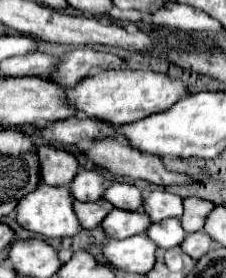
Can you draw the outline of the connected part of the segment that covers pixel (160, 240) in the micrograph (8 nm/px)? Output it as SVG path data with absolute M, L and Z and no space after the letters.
M163 219L161 223L153 223L145 235L159 247L169 249L175 245L181 245L181 239L185 239L185 231L181 231L179 219Z

